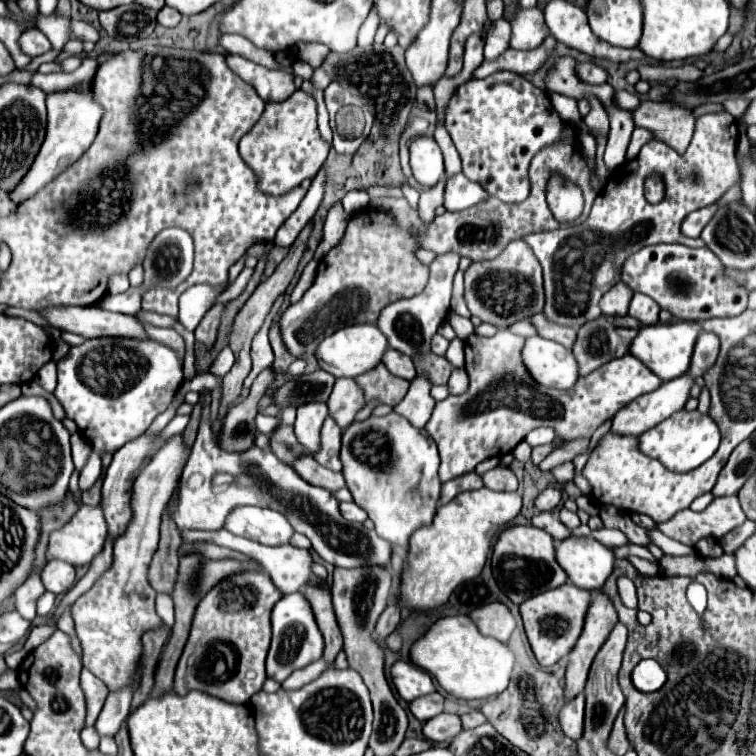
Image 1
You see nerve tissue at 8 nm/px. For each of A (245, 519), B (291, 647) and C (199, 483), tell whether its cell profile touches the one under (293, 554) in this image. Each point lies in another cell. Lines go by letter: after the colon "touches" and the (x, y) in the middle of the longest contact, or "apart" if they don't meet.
A: touches (253, 539)
B: touches (292, 592)
C: touches (202, 530)

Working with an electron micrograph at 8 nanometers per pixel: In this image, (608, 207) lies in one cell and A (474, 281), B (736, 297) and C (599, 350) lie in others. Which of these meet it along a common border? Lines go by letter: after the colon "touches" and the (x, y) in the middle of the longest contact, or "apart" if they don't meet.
A: touches (541, 271)
B: touches (656, 244)
C: touches (588, 321)

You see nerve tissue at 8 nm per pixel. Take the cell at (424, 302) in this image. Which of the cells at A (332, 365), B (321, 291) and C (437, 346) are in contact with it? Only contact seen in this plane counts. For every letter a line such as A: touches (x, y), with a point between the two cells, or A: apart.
A: touches (383, 334)
B: touches (405, 297)
C: touches (430, 341)

